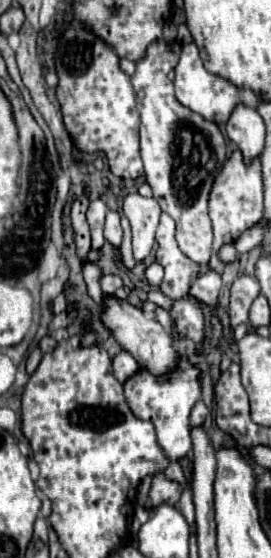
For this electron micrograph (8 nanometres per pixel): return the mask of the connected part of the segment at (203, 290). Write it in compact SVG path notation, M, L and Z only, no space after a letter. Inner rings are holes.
M208 270L192 286L192 296L196 296L202 304L214 306L218 292L220 292L220 286L222 286L222 276L216 270Z

